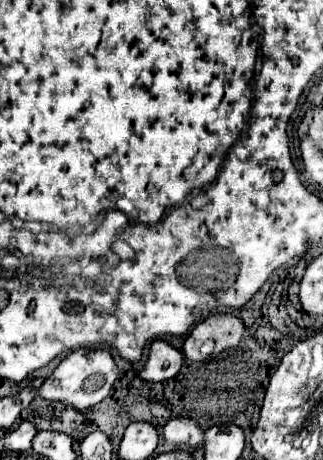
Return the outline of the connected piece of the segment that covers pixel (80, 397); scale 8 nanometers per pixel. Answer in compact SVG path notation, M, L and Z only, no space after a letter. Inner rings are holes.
M80 348L80 350L74 350L72 354L68 354L56 366L56 370L42 382L38 394L50 402L62 402L76 410L86 410L90 406L100 404L108 396L116 378L118 378L118 368L108 352Z

